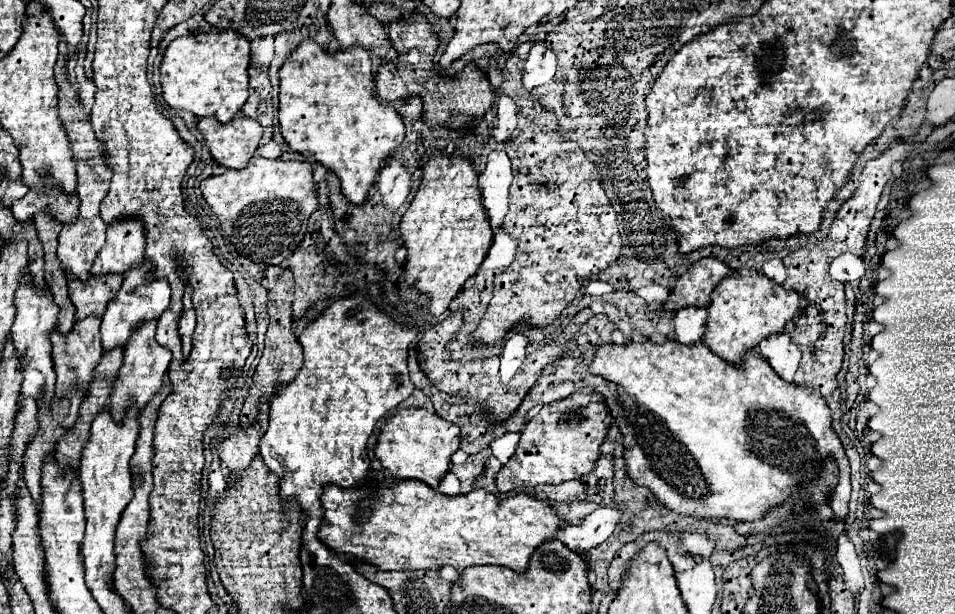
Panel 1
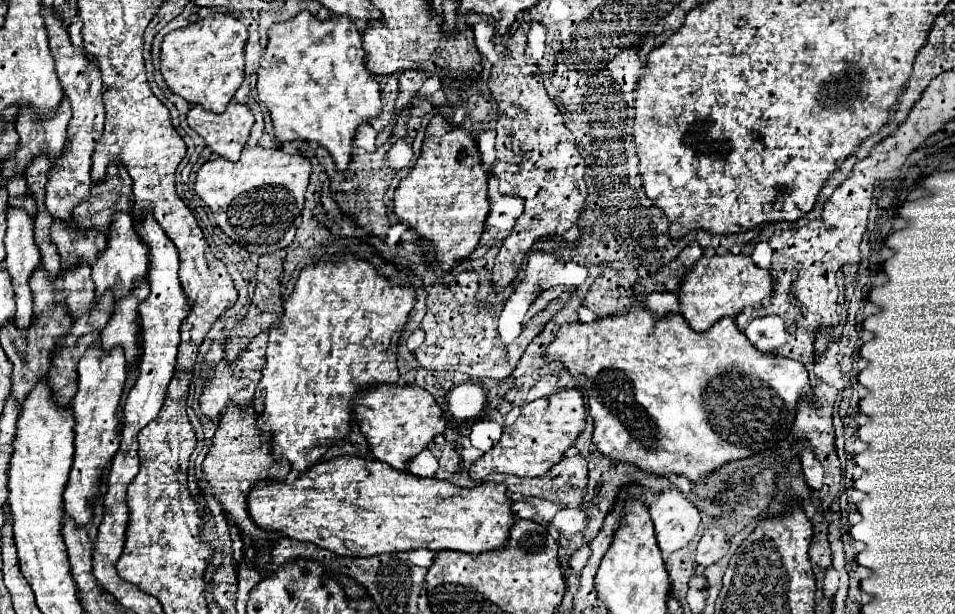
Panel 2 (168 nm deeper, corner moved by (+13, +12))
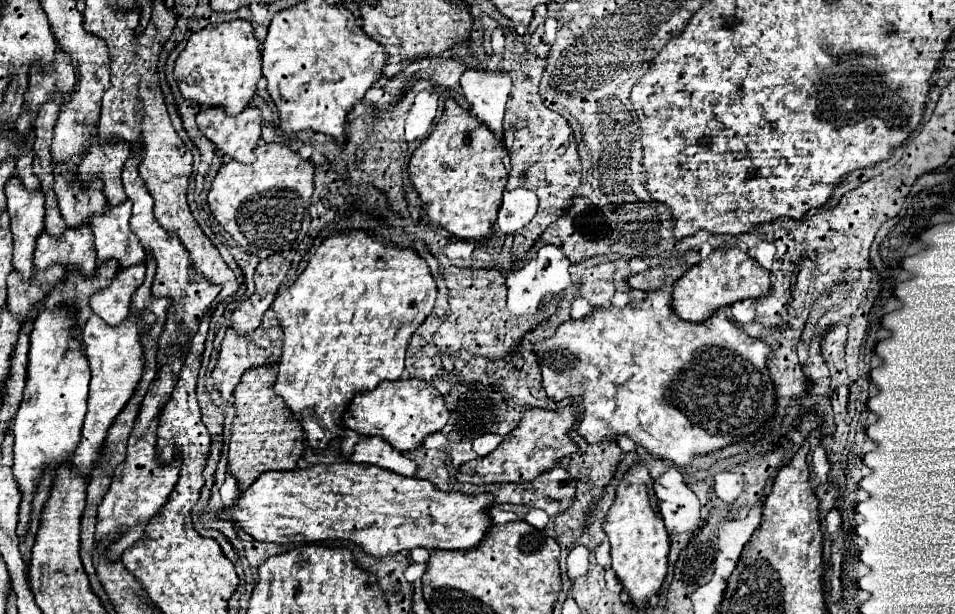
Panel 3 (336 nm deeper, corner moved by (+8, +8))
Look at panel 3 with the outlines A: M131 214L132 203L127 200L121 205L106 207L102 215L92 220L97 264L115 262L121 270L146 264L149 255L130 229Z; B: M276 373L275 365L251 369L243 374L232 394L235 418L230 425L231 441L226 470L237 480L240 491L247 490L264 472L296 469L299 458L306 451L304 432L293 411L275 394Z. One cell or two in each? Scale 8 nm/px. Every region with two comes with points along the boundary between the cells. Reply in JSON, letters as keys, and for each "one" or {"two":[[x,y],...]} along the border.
{"A":"one","B":"one"}

